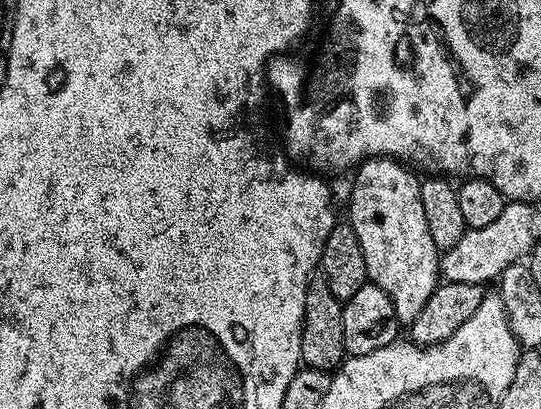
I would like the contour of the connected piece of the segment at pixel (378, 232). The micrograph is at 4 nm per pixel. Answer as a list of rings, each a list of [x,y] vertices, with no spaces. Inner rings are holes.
[[[369,156],[356,166],[353,190],[349,193],[347,223],[353,228],[355,235],[359,235],[359,247],[363,247],[363,259],[369,272],[368,280],[378,285],[393,300],[393,312],[398,318],[412,319],[435,288],[435,246],[431,231],[427,231],[418,178],[413,178],[401,165],[404,164],[392,157]]]

